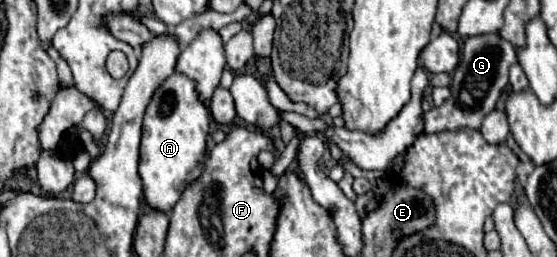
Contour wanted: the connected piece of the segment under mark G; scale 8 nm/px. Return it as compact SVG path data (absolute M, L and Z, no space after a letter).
M499 33L469 37L463 45L459 67L453 73L451 81L451 97L441 105L433 107L425 113L425 131L423 133L439 133L439 131L459 131L459 129L479 129L483 119L495 109L495 103L505 89L509 79L509 67L517 61L517 53L511 43L503 41Z

